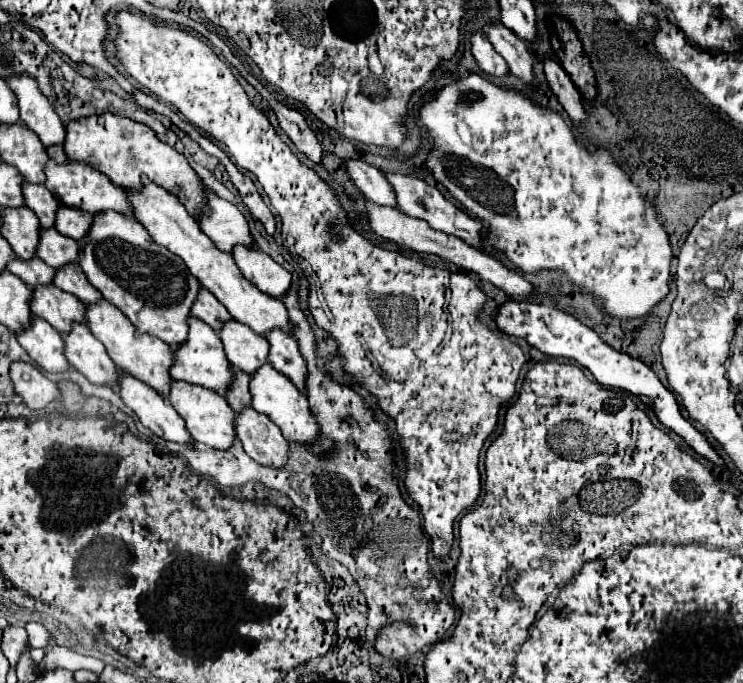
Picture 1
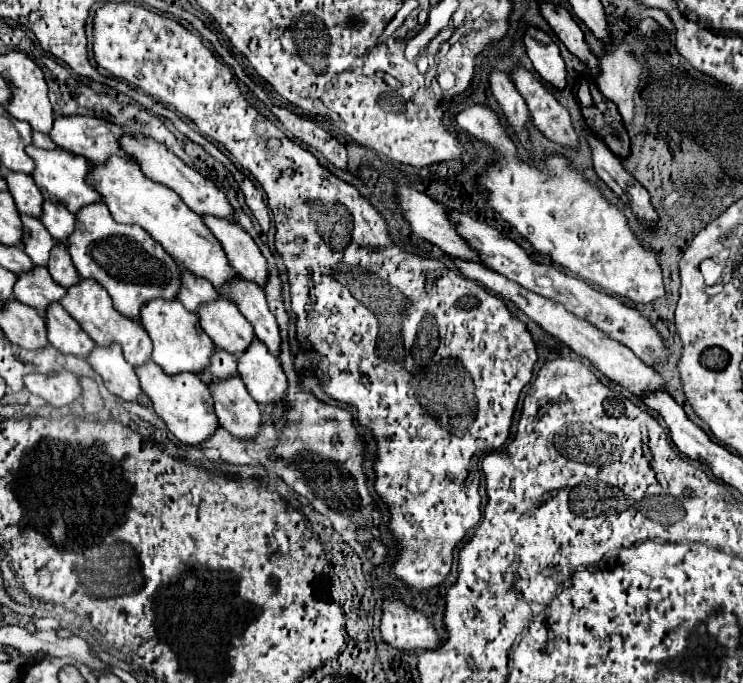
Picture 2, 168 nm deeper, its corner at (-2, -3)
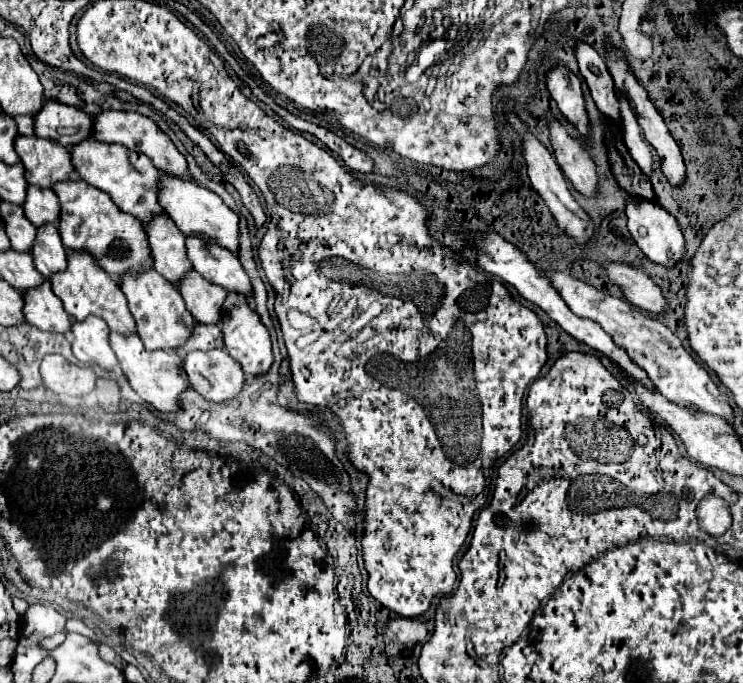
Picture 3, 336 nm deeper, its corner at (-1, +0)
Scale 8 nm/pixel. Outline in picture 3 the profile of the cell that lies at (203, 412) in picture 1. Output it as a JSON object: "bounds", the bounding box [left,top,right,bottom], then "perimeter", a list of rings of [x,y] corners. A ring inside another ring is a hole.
{"bounds":[111,332,191,414],"perimeter":[[[111,332],[111,346],[119,356],[119,364],[123,368],[123,374],[129,378],[129,384],[145,402],[149,402],[155,410],[163,414],[179,412],[179,396],[187,392],[191,384],[187,380],[187,374],[183,372],[183,360],[175,352],[147,352],[139,336],[121,336],[115,332]]]}

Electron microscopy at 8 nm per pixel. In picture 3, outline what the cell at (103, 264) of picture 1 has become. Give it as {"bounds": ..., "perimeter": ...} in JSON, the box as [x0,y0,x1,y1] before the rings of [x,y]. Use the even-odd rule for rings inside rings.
{"bounds":[53,180,153,276],"perimeter":[[[83,180],[59,182],[53,186],[53,190],[61,202],[59,234],[67,250],[91,254],[99,268],[111,276],[139,276],[153,268],[145,226],[135,220],[135,216],[121,212],[105,192],[89,186]]]}

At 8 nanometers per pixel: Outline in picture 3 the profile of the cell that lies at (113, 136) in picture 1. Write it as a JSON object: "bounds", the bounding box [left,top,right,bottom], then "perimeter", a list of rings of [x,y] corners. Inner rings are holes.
{"bounds":[35,100,93,146],"perimeter":[[[49,100],[35,116],[35,136],[73,146],[93,136],[93,118],[75,106]]]}

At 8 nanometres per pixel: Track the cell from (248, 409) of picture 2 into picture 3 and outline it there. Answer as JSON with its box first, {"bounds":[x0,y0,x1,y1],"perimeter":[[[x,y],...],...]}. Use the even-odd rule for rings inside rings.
{"bounds":[185,350,245,404],"perimeter":[[[223,350],[187,354],[185,372],[201,396],[219,404],[227,398],[235,398],[245,386],[241,366]]]}

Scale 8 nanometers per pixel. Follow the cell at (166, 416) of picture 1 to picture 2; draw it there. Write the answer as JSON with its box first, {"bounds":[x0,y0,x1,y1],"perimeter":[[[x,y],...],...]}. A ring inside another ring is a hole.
{"bounds":[86,343,144,401],"perimeter":[[[112,343],[110,347],[96,345],[86,361],[104,379],[104,385],[108,387],[110,393],[126,401],[136,401],[138,397],[144,399],[134,367],[124,359],[120,345],[118,347],[116,343]]]}

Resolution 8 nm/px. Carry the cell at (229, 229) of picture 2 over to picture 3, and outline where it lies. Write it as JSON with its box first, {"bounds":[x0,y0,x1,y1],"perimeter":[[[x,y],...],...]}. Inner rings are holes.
{"bounds":[159,176,239,256],"perimeter":[[[161,176],[159,204],[185,236],[203,236],[203,240],[215,240],[215,244],[239,256],[239,216],[215,192],[191,180]]]}

